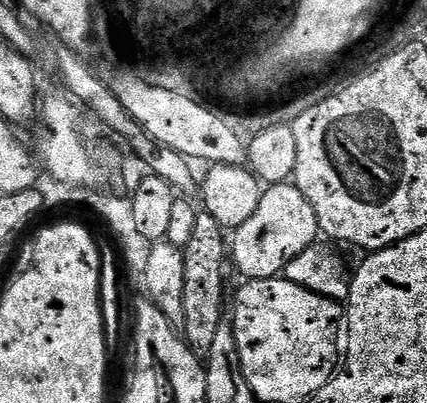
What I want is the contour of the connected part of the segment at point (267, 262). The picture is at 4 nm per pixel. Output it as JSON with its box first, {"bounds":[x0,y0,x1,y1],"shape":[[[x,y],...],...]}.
{"bounds":[231,182,319,280],"shape":[[[292,182],[274,183],[262,190],[253,216],[232,232],[231,263],[246,280],[276,279],[289,262],[295,261],[318,239],[319,228],[311,201],[307,201]]]}

